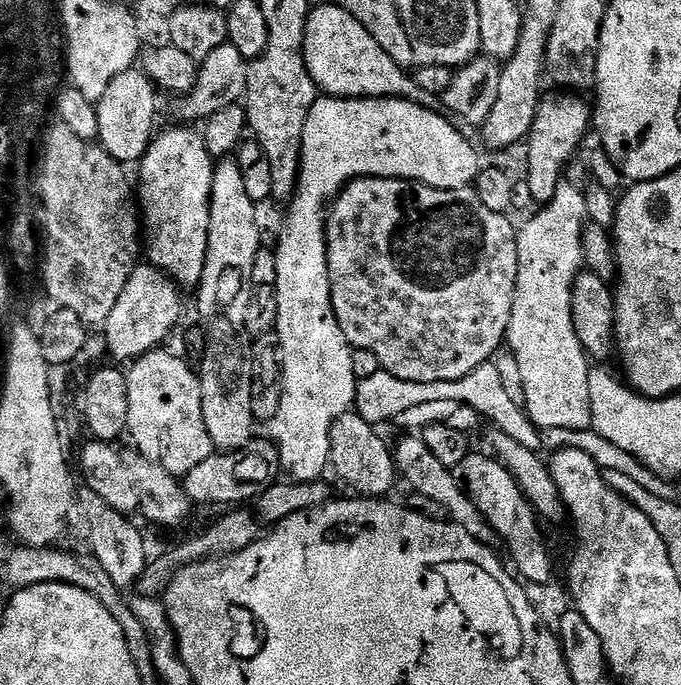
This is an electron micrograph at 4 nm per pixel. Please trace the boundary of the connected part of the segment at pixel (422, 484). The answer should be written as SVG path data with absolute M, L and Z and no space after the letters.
M419 435L405 436L405 440L394 448L395 471L398 473L399 479L404 479L418 495L429 496L445 512L441 513L451 523L462 526L462 530L466 530L466 534L470 534L487 548L499 549L502 544L499 534L488 525L482 510L478 510L478 506L474 506L474 502L470 502L470 498L454 478L452 469L442 466L442 462L438 462L438 458L434 458L434 454L426 447L426 442Z

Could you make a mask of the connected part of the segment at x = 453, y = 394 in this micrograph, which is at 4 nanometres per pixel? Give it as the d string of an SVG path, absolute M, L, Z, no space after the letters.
M488 361L482 366L478 366L476 370L471 371L470 374L464 375L460 379L454 380L442 380L440 382L426 382L426 383L416 383L416 382L406 382L405 380L399 380L397 376L390 375L386 371L378 371L374 374L368 376L365 380L359 381L356 385L356 402L354 405L355 411L358 416L363 418L368 424L373 426L380 426L383 420L390 420L390 422L395 421L397 416L402 414L404 410L409 410L411 406L417 406L419 404L425 404L425 402L435 402L435 401L449 401L453 399L454 402L460 405L468 405L480 413L481 417L485 421L493 420L495 427L499 431L510 434L511 436L516 436L518 430L516 429L516 416L518 416L518 410L509 399L508 393L505 392L504 385L502 383L501 375L498 374L498 366L495 362Z

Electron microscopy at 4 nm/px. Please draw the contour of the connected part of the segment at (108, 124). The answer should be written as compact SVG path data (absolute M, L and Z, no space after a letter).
M129 70L118 74L114 82L110 82L106 94L96 104L100 131L98 143L125 166L143 160L154 139L152 127L156 124L156 92L157 85L143 71Z

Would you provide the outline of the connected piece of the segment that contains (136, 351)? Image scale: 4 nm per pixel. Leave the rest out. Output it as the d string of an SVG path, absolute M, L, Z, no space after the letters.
M147 262L137 263L126 282L126 290L118 294L118 303L102 329L109 350L127 362L135 362L147 352L157 351L180 320L180 311L184 308L180 295L181 289L167 272Z

